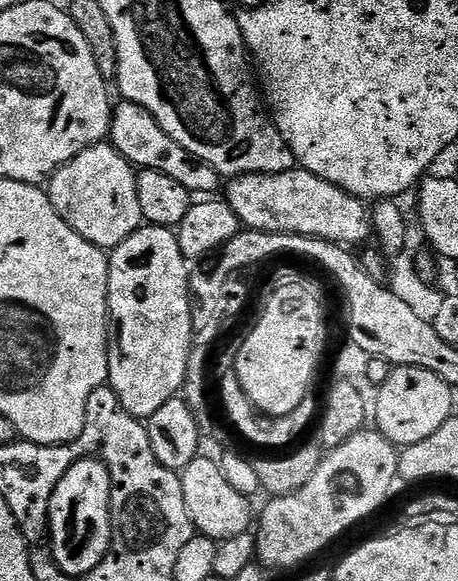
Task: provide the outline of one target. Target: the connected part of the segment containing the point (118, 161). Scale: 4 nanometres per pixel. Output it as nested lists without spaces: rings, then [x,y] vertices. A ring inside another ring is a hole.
[[[111,144],[91,145],[74,159],[57,169],[46,185],[46,192],[54,211],[70,223],[82,239],[100,249],[117,249],[130,235],[134,235],[144,221],[142,203],[138,203],[138,173]]]

